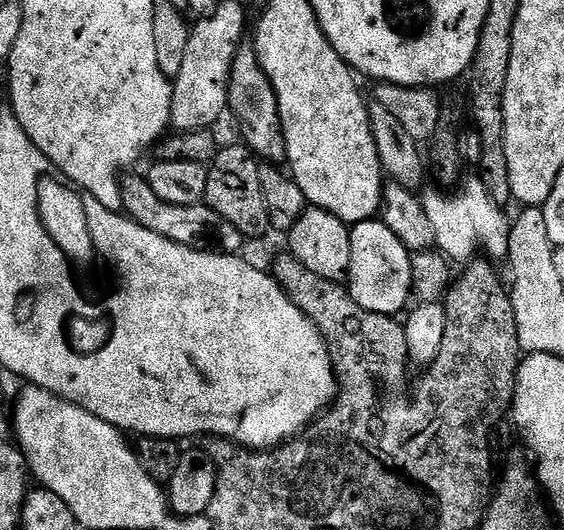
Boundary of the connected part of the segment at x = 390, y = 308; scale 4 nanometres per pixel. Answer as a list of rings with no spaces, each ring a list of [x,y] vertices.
[[[367,219],[364,223],[355,224],[351,233],[350,269],[346,280],[348,291],[354,301],[358,301],[362,309],[370,309],[370,313],[399,316],[399,311],[403,312],[410,303],[412,255],[383,221]]]

